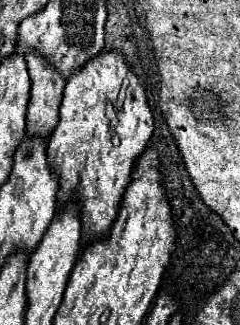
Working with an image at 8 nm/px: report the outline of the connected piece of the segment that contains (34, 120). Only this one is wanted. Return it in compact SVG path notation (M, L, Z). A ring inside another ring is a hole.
M28 53L26 63L32 81L26 113L26 133L46 141L58 125L58 109L66 83L62 75L52 65L48 65L48 61L44 61L44 57Z

